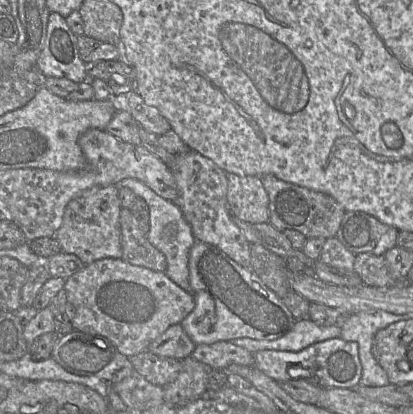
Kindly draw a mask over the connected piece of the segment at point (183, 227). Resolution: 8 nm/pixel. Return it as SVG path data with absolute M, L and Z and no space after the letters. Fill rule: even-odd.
M125 178L121 180L117 186L129 188L138 197L144 199L149 209L149 230L147 232L147 239L166 257L166 275L182 289L191 293L188 257L190 249L194 245L196 239L193 235L192 228L186 221L181 209L174 202L162 198L137 179Z

